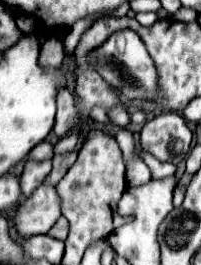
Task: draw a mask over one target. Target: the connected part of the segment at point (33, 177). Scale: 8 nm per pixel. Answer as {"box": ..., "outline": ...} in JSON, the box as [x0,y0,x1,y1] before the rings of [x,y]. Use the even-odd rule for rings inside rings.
{"box":[19,159,51,197],"outline":[[[27,159],[23,165],[23,173],[19,177],[23,195],[29,197],[43,183],[43,179],[49,175],[49,171],[51,171],[51,159],[45,159],[45,161]]]}

